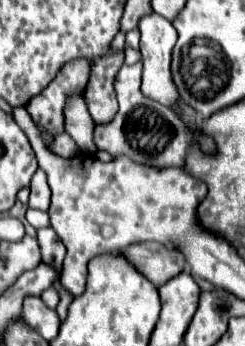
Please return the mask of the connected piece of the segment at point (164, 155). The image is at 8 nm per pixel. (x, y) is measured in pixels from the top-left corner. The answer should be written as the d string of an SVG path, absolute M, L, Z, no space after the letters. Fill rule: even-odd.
M142 60L132 66L124 64L118 70L114 78L114 88L120 110L116 112L112 122L98 124L94 128L94 144L98 146L98 150L104 150L112 156L128 156L138 164L148 164L158 170L182 166L186 152L192 144L192 136L196 132L196 110L182 100L178 108L170 108L156 100L150 100L148 96L142 94L140 84L142 84Z

